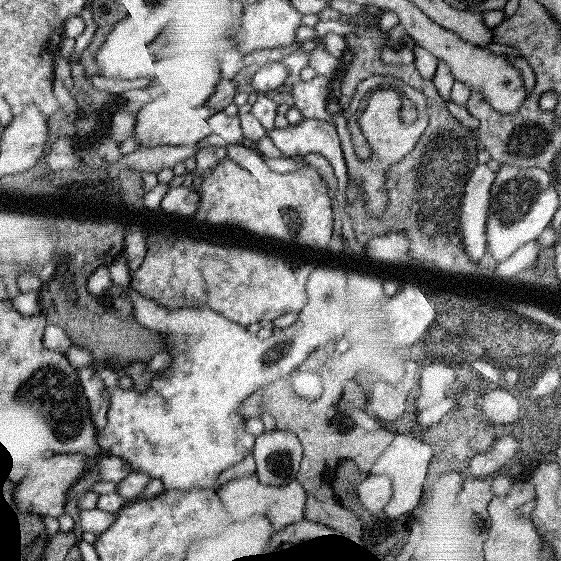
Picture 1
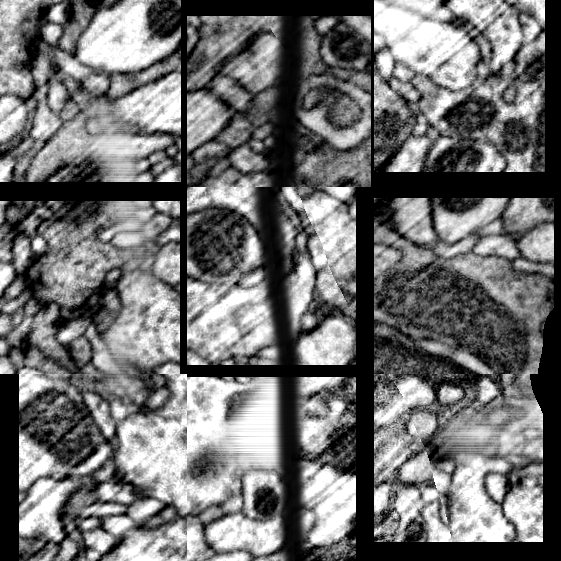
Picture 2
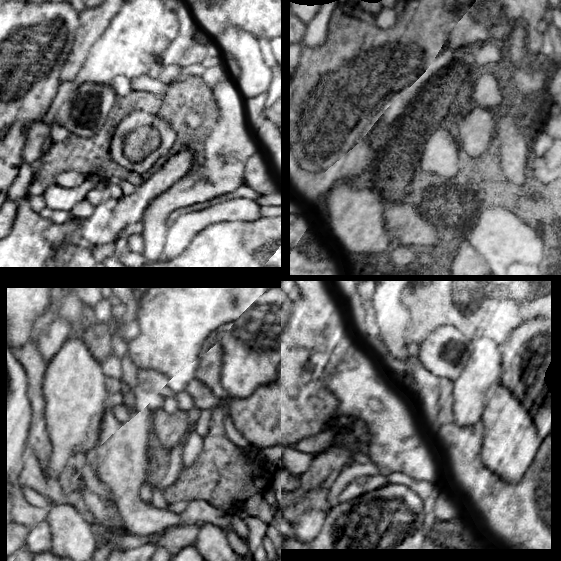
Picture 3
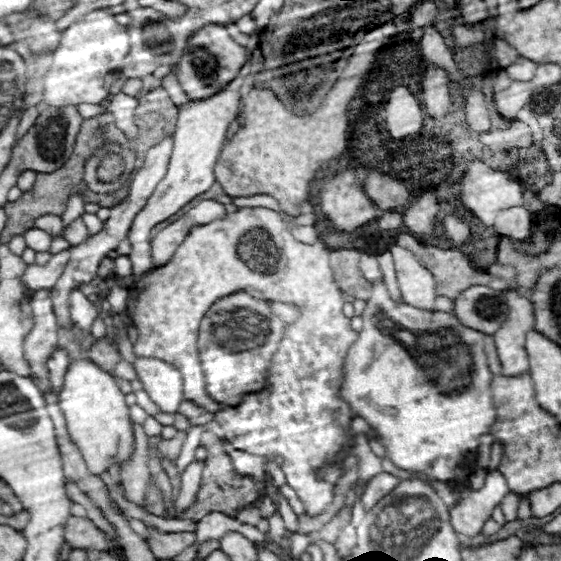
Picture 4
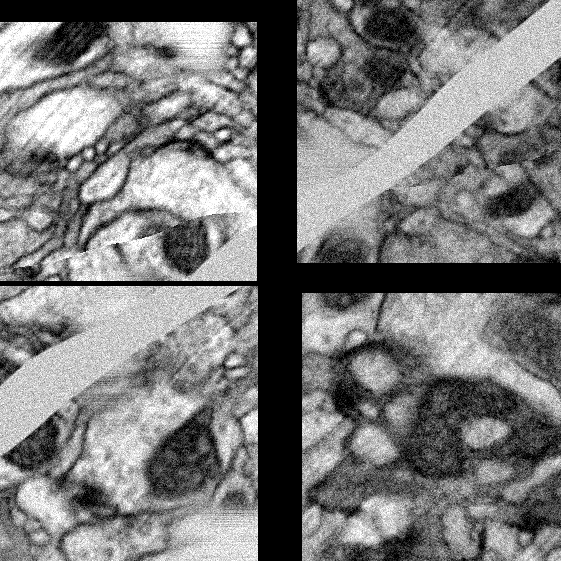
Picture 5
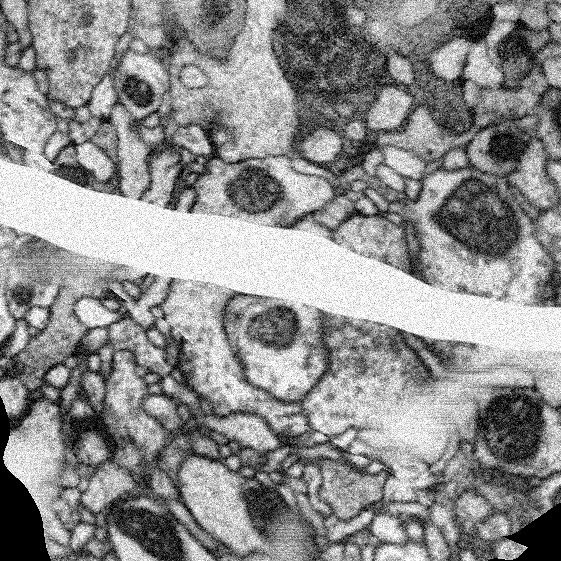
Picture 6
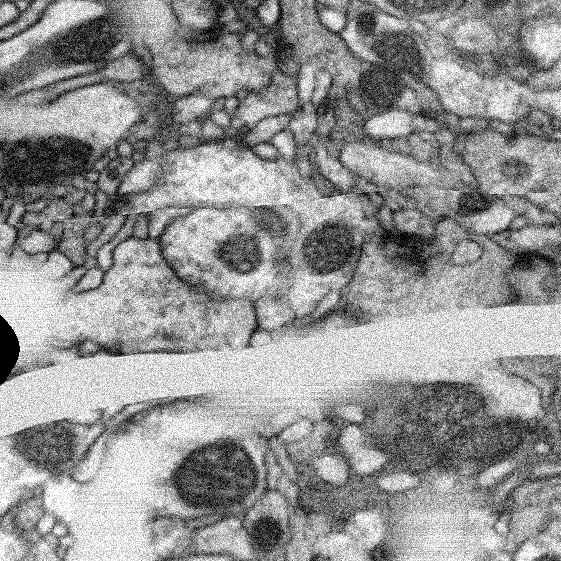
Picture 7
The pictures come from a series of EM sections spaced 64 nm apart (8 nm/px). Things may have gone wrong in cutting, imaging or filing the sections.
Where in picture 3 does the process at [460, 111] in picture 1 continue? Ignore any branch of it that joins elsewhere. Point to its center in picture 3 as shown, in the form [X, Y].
[173, 72]

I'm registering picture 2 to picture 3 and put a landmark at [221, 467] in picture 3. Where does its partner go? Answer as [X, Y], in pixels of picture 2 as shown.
[81, 266]

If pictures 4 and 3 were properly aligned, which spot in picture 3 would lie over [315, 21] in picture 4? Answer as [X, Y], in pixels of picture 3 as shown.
[349, 72]

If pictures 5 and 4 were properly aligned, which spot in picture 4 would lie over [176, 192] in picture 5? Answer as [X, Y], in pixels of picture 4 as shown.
[184, 305]

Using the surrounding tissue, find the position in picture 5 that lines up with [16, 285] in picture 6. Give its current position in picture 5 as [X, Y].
[381, 0]

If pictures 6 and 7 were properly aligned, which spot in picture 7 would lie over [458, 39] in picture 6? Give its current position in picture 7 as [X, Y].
[387, 538]

